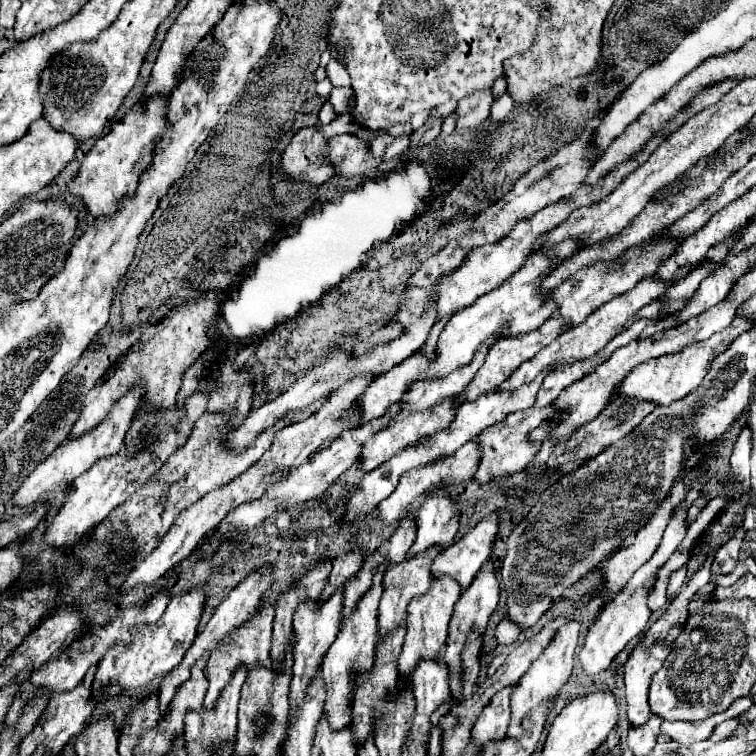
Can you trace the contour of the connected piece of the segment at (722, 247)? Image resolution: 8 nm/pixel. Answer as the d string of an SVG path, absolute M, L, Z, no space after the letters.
M730 237L730 239L726 239L724 243L720 243L720 245L712 247L712 251L708 251L706 261L714 261L714 263L722 261L722 259L726 257L726 253L728 253L728 247L732 247L732 243L734 243L734 237Z

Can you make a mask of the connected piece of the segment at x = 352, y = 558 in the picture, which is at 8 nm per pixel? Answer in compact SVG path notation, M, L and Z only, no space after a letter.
M348 553L348 555L334 559L328 585L332 585L332 589L344 587L356 575L356 571L360 571L360 565L364 565L360 553Z

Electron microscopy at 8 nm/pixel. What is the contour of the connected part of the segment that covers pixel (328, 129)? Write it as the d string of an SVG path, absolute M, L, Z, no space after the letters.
M344 114L338 115L335 120L327 125L321 125L318 123L316 128L325 137L331 138L336 135L355 134L359 130L360 125L354 122L350 114Z

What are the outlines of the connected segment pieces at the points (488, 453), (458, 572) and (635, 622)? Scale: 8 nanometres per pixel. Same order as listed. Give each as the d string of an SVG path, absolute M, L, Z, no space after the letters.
M544 407L544 409L526 409L526 411L516 411L516 413L510 413L504 421L484 429L476 441L480 445L480 453L482 453L482 459L478 463L478 471L474 473L474 481L478 485L486 485L498 477L506 477L506 475L514 475L516 471L522 471L532 459L534 455L540 451L540 443L532 443L528 433L538 427L542 421L546 419L556 419L556 411L550 409L550 407Z
M496 515L482 519L470 533L466 533L440 555L436 555L432 563L432 579L448 575L460 585L462 591L468 589L468 585L472 583L472 579L492 551L496 531Z
M696 485L686 501L682 503L682 507L676 511L676 515L670 519L666 531L664 531L664 537L662 537L662 543L660 547L656 549L656 553L652 555L652 559L648 563L644 563L630 579L630 583L626 583L626 587L616 595L616 599L612 603L608 603L602 613L598 615L598 619L594 621L594 625L588 629L588 635L586 635L586 641L584 641L584 647L580 649L578 657L580 657L580 663L582 663L582 671L586 675L598 675L602 671L606 671L612 663L612 659L632 641L632 637L636 637L648 623L648 617L650 617L650 609L646 605L646 597L648 597L648 585L654 581L654 575L656 571L670 559L670 555L678 549L678 545L682 543L684 535L686 535L686 525L684 525L684 517L686 517L686 507L700 495L704 485Z

